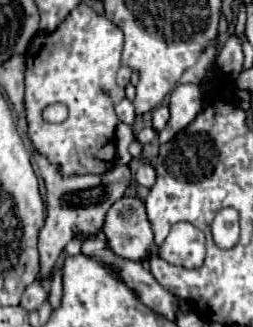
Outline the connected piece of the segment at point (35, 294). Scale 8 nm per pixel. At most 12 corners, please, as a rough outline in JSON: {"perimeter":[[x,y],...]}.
{"perimeter":[[40,279],[26,287],[20,305],[28,311],[46,299]]}

